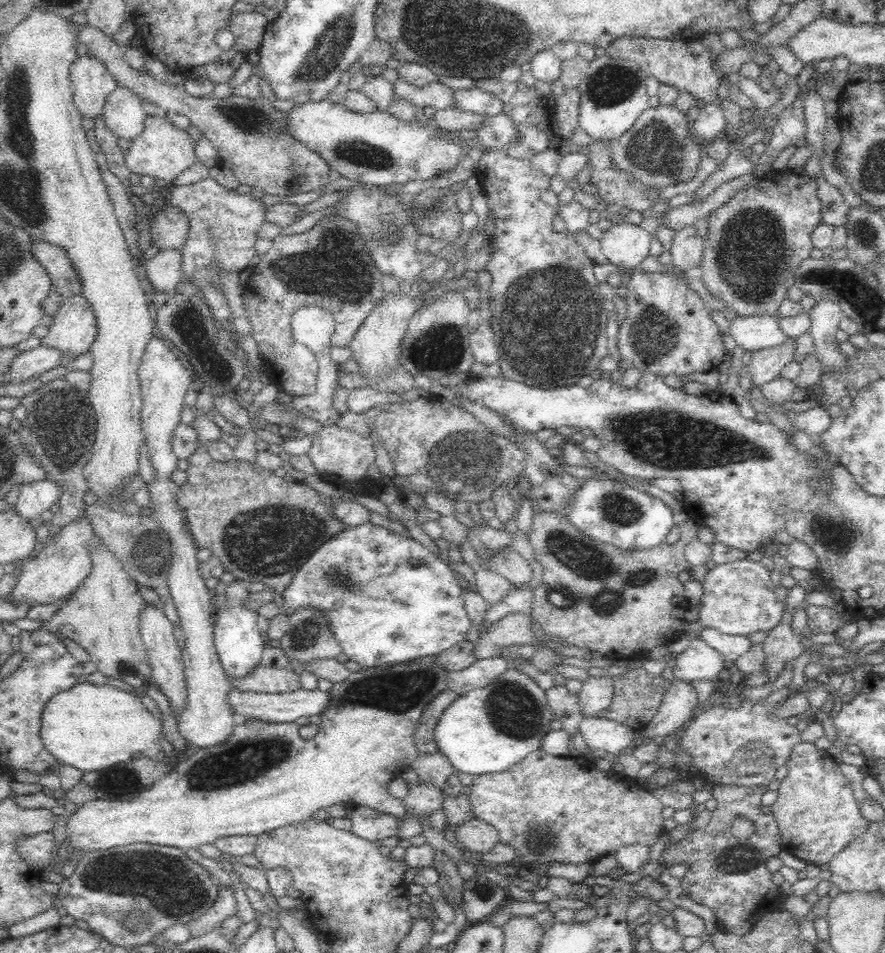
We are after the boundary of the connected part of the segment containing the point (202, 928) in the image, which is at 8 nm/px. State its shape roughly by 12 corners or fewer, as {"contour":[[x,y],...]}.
{"contour":[[220,885],[214,904],[188,924],[197,937],[237,912],[232,887]]}

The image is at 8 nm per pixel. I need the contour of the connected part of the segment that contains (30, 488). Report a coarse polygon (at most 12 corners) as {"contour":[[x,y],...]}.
{"contour":[[46,478],[20,487],[15,510],[27,521],[61,500]]}

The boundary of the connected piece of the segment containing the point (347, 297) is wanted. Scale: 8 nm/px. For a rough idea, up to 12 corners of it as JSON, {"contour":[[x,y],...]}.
{"contour":[[352,221],[272,241],[244,285],[264,379],[316,392],[298,308],[333,314],[350,347],[384,296]]}

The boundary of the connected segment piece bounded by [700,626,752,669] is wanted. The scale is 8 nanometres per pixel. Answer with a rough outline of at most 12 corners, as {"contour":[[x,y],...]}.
{"contour":[[705,628],[700,638],[717,650],[732,669],[752,648],[748,637]]}

